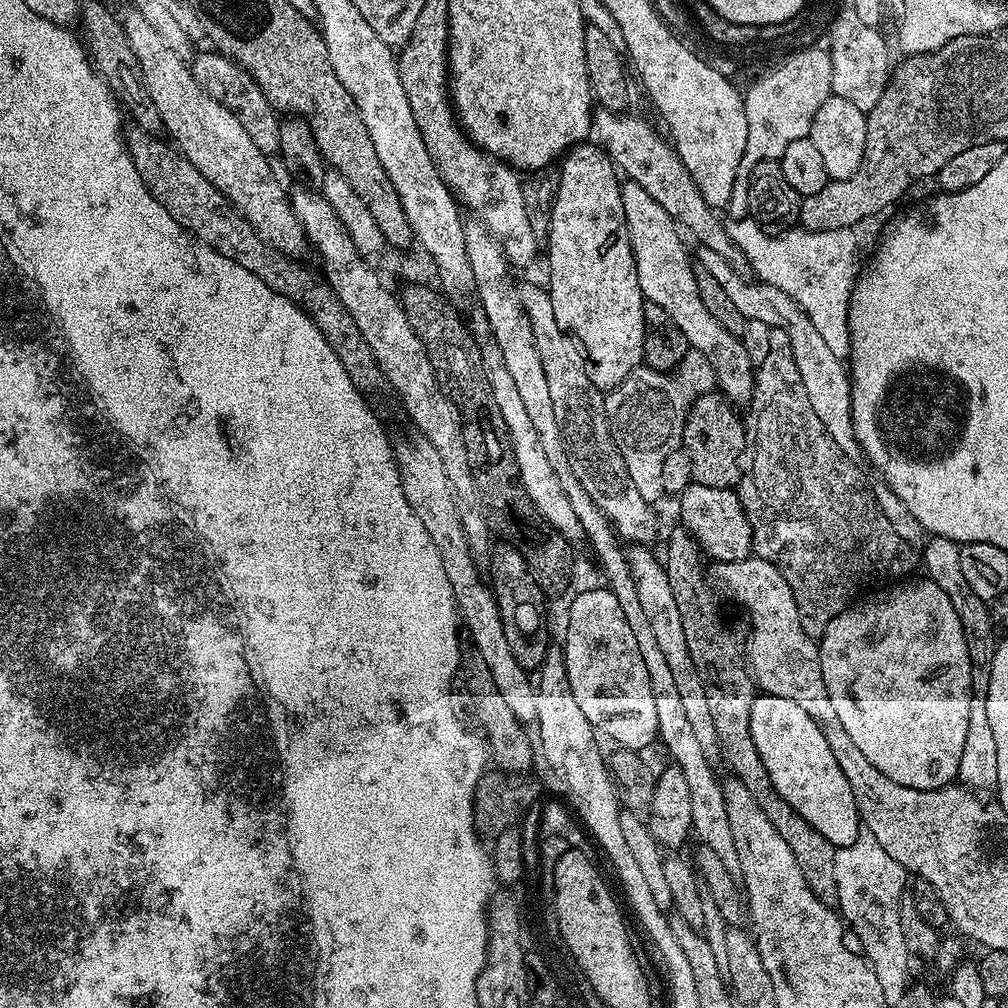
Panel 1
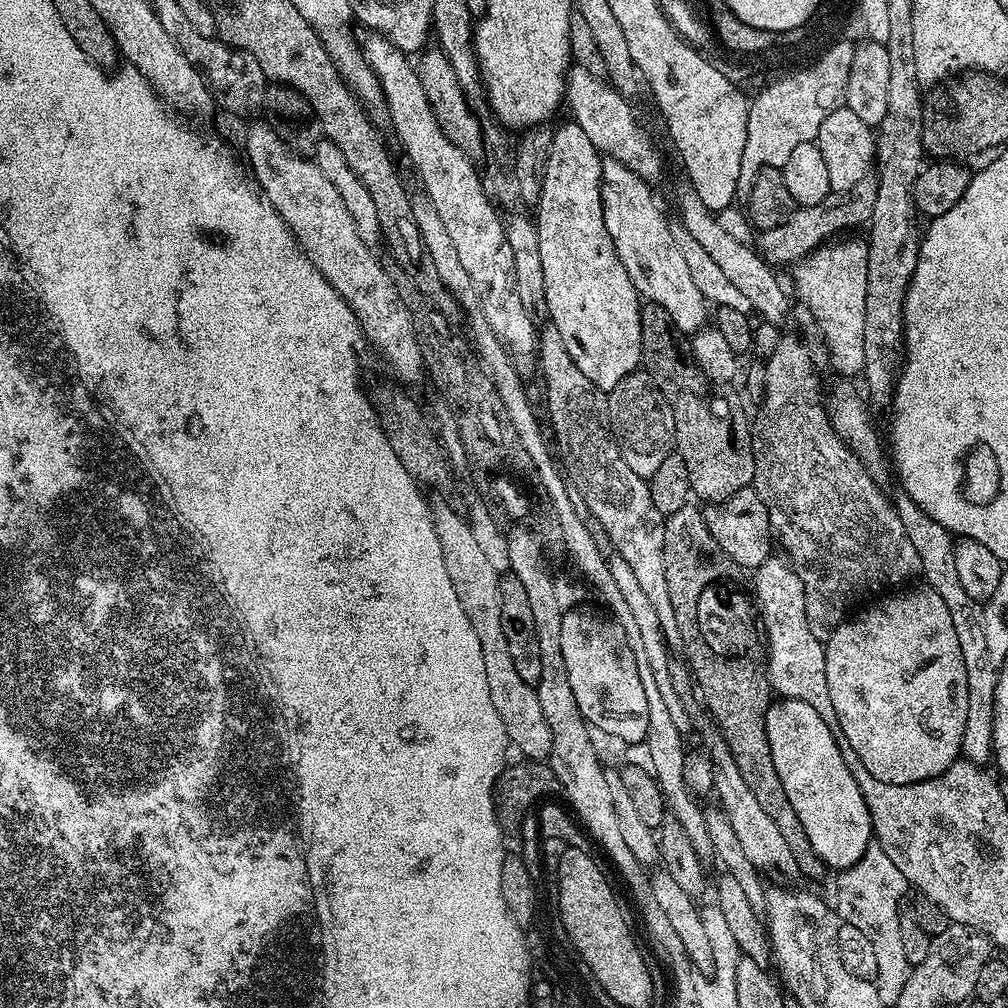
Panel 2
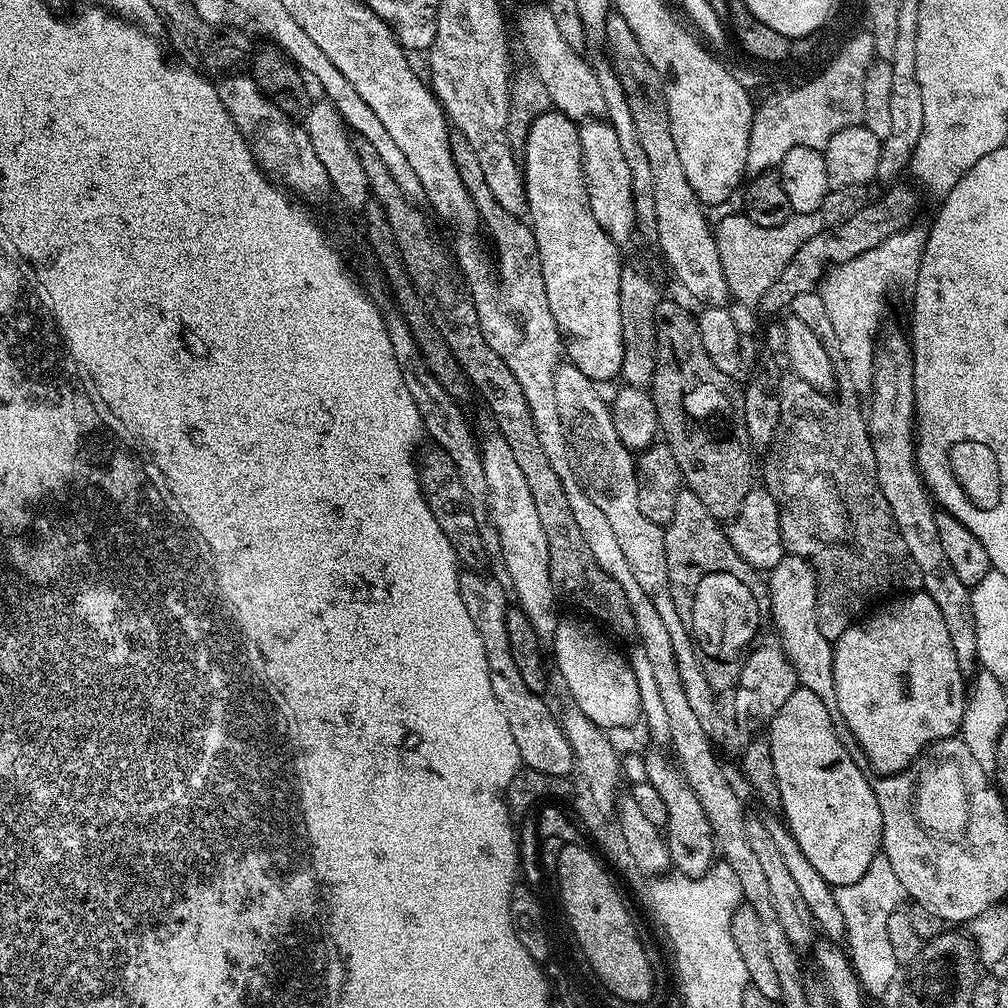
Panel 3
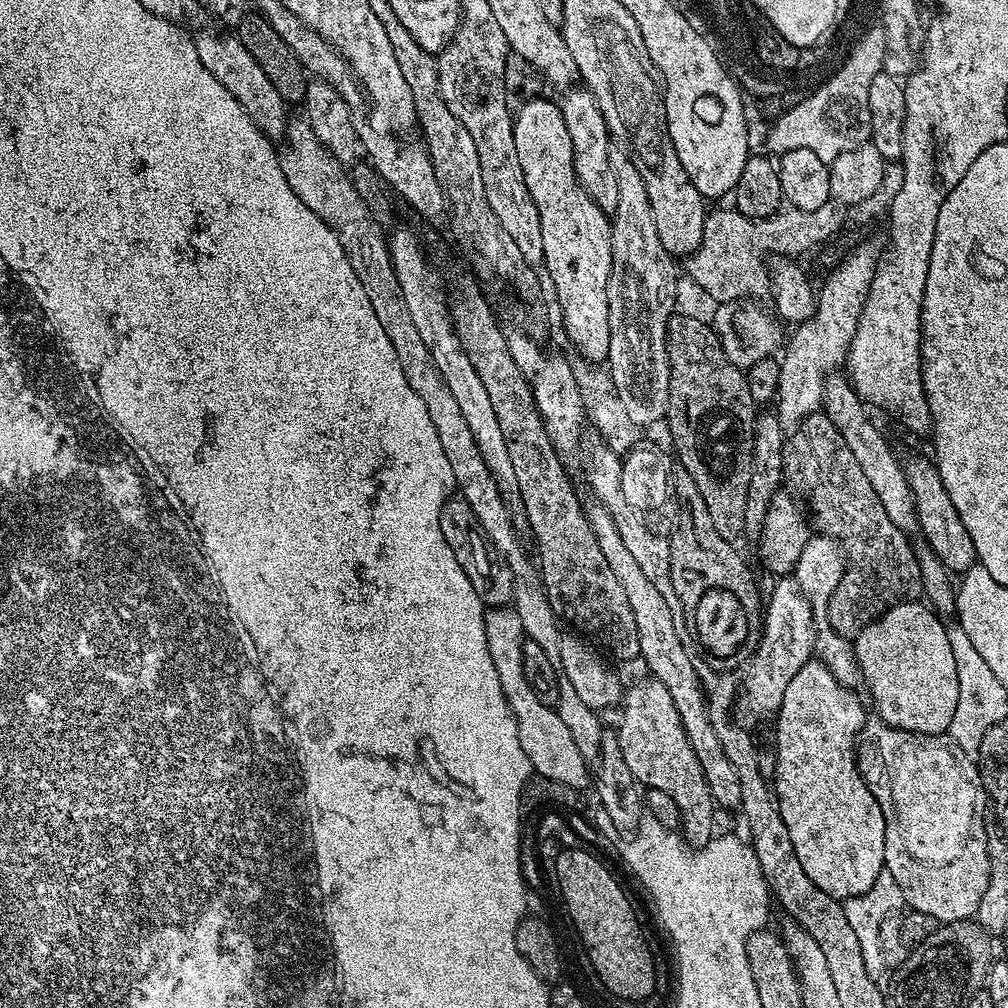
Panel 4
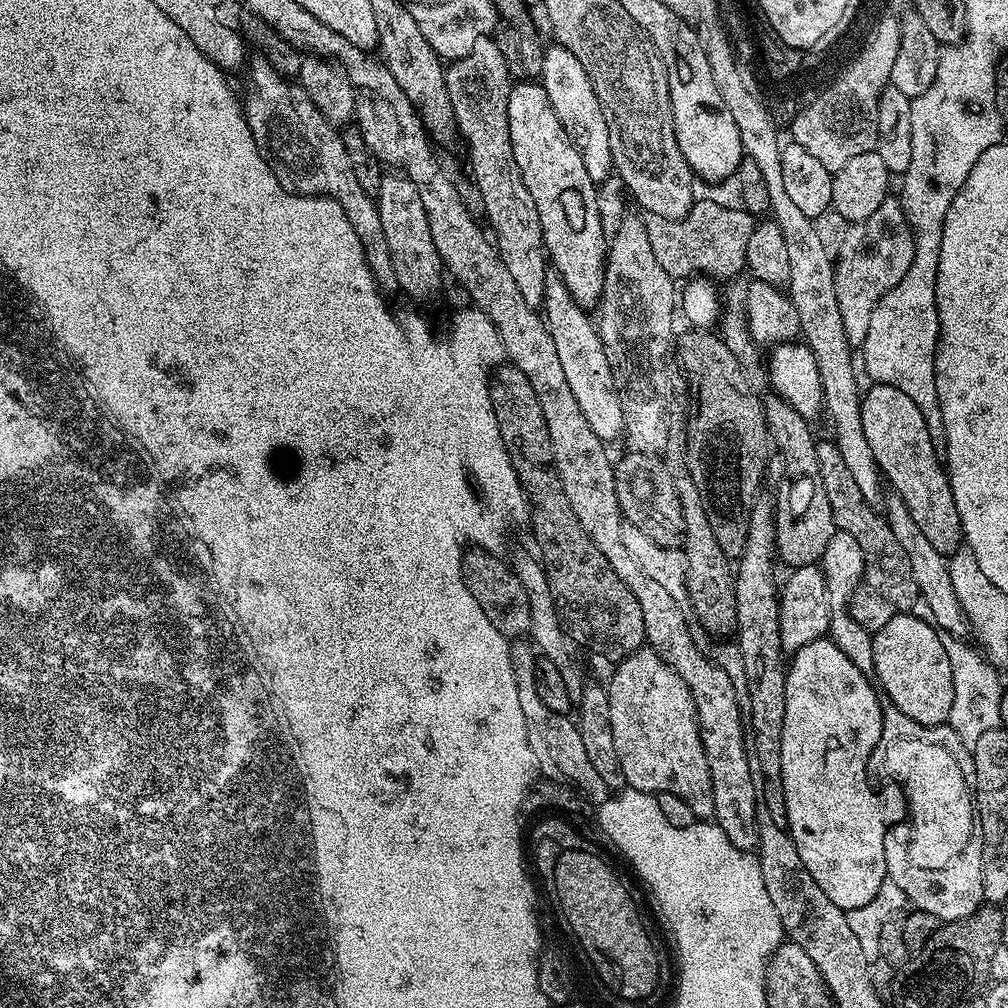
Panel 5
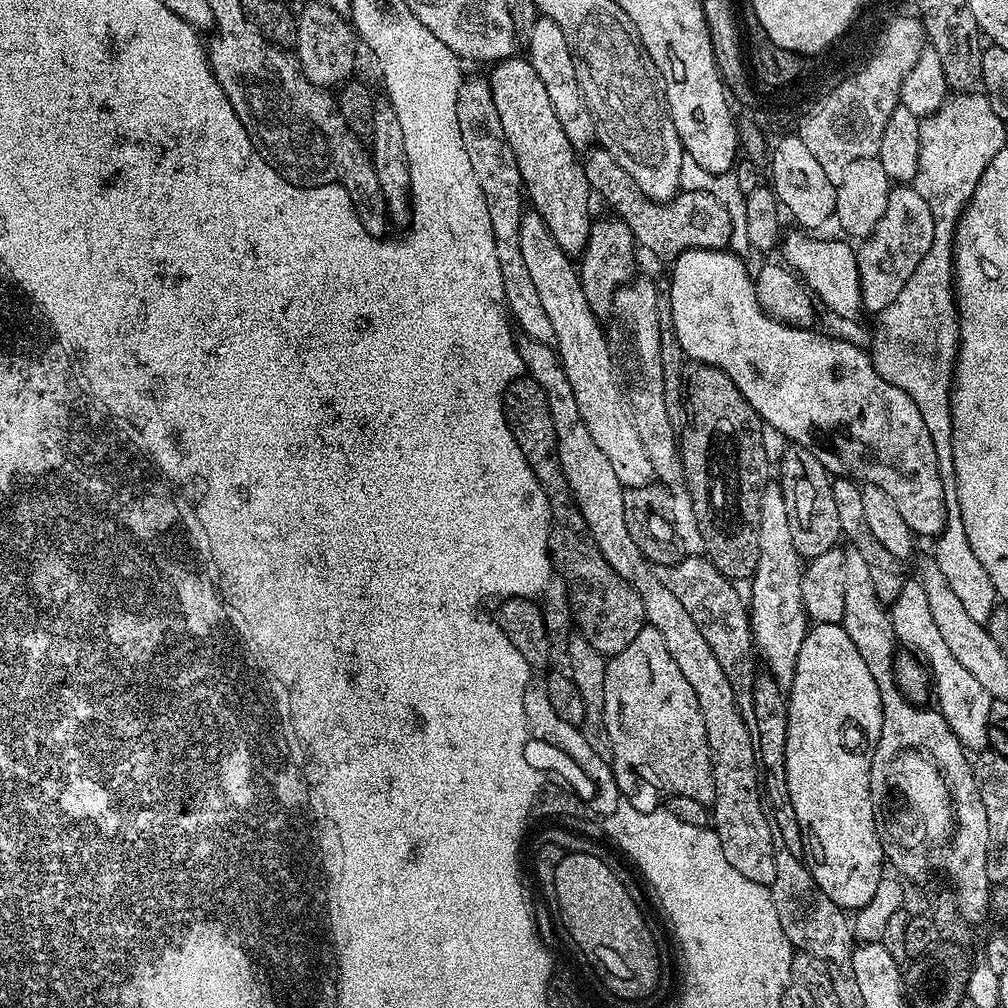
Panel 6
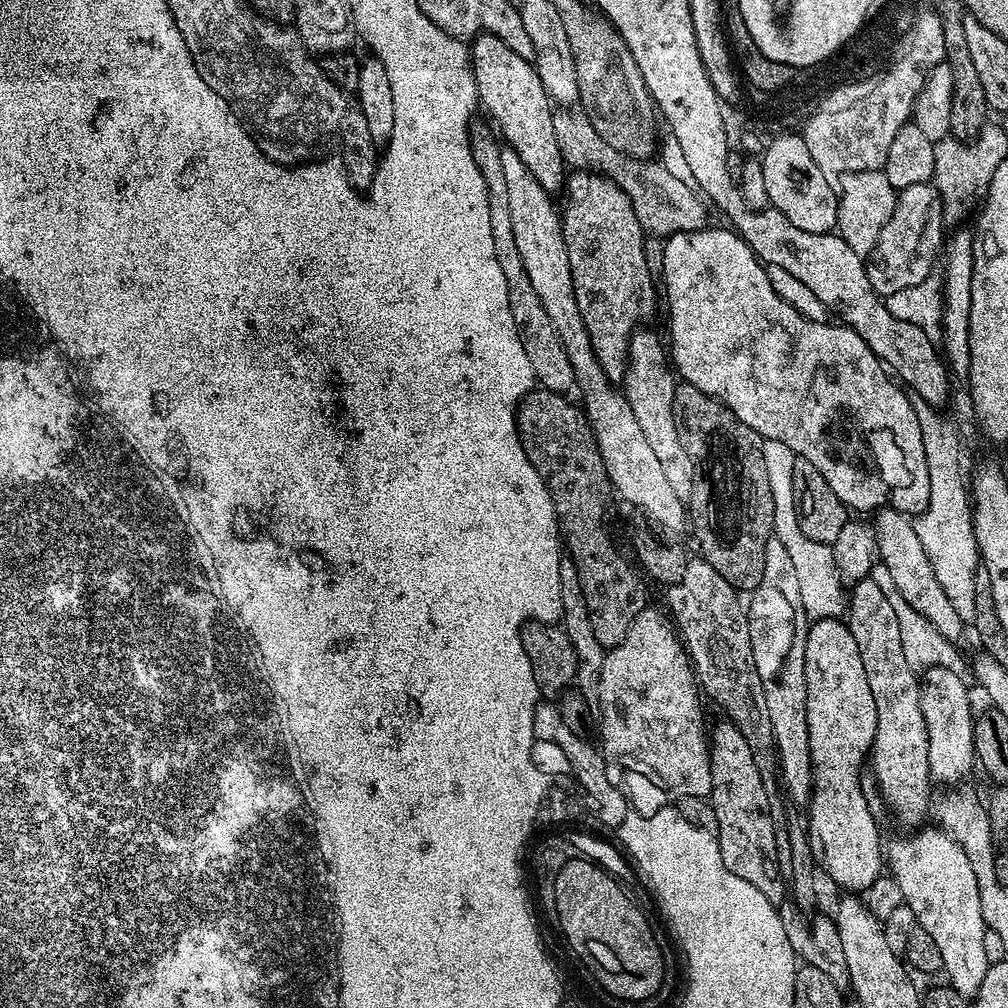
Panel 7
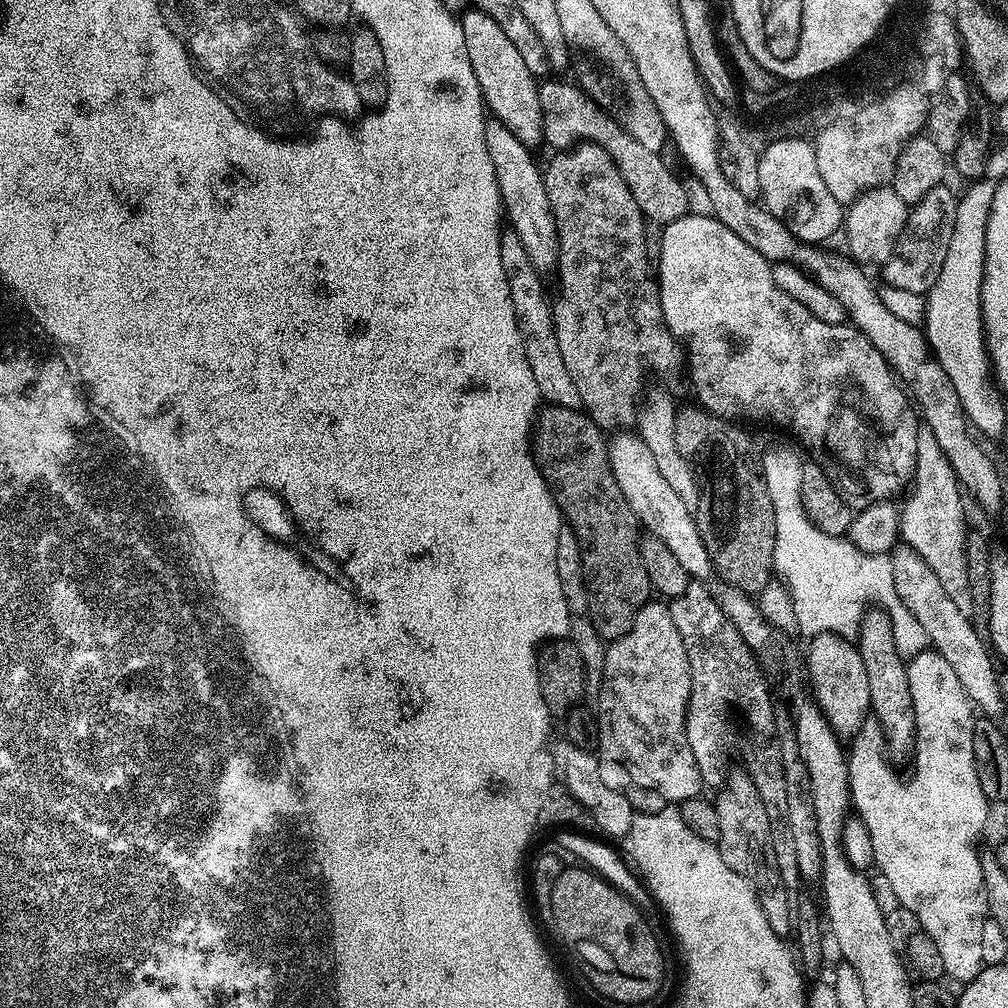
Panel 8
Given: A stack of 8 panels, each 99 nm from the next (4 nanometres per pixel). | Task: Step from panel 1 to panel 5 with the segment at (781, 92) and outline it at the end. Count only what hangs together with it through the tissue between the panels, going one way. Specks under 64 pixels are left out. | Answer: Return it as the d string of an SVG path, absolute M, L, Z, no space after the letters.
M894 18L884 20L876 28L867 51L848 68L847 75L803 116L795 119L790 127L794 143L810 150L810 154L814 154L814 158L818 158L818 162L822 162L828 172L835 174L842 170L842 166L846 166L846 162L850 162L850 158L876 151L878 98L882 90L889 87L890 70L894 70L894 62L898 58L898 42L902 42L900 21Z

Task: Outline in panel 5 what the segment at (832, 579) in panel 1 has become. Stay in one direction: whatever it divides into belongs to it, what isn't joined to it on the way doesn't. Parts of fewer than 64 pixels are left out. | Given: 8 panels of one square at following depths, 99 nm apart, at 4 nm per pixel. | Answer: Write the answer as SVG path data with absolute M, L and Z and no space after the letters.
M817 443L816 457L818 470L822 474L822 486L826 486L826 498L830 498L830 510L834 514L837 529L854 534L864 555L864 573L848 604L848 613L854 622L875 634L882 626L886 626L886 622L890 622L890 618L911 613L915 609L916 601L920 599L918 582L914 582L914 570L910 570L910 558L906 558L906 550L902 550L898 538L894 538L887 519L875 507L867 504L835 444Z

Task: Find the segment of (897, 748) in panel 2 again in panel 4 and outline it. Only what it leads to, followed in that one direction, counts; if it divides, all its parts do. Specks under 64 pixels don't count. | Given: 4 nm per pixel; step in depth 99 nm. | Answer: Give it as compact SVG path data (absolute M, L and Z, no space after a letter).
M911 600L894 606L855 636L856 667L868 683L868 692L880 711L877 712L879 719L885 720L889 728L901 728L924 737L947 733L950 722L954 722L954 710L958 710L958 678L962 668L956 665L956 652L943 623L945 621L927 603Z

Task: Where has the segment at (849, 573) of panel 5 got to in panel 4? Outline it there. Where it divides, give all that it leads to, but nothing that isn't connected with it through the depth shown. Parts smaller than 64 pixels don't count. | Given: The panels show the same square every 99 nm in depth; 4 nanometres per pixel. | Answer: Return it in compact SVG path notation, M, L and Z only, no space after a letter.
M823 534L809 535L806 542L806 550L802 550L802 558L798 558L798 564L794 578L800 583L800 589L808 596L808 601L814 614L816 623L816 650L815 655L827 664L828 669L835 673L842 682L851 681L851 676L857 675L856 649L849 637L838 634L830 626L828 621L828 603L838 586L838 582L844 573L846 553L840 546L840 541L832 536Z

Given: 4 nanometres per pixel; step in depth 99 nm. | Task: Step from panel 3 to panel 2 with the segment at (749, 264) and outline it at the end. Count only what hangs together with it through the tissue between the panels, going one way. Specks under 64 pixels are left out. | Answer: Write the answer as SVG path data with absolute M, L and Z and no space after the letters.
M869 178L845 192L833 192L831 196L818 202L818 206L797 207L794 215L786 222L782 222L782 226L766 228L759 233L758 251L765 260L776 266L799 262L808 253L829 241L826 239L834 235L835 232L840 232L843 228L856 228L859 224L867 225L874 214L875 201L876 181Z

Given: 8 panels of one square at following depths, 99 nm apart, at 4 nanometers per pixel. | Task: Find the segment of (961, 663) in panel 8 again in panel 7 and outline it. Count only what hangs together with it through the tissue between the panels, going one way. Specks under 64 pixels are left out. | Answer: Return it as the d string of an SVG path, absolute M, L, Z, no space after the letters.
M891 506L879 509L875 516L877 555L896 588L895 593L903 597L912 609L918 610L920 616L930 621L943 637L953 642L959 641L958 638L966 628L965 623L958 617L958 612L951 605L950 598L939 585L938 578L934 575L934 568L930 565L930 558L926 556L926 550L919 541L917 530L911 519Z

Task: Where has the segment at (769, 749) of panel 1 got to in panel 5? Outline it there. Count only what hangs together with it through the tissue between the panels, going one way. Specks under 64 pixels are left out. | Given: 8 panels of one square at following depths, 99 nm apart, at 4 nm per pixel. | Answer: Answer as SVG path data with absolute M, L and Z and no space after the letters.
M831 638L806 642L806 646L791 653L790 660L792 665L787 665L785 678L786 714L781 752L787 829L794 846L798 846L802 866L810 870L810 878L818 882L822 894L826 894L834 906L845 910L866 906L866 902L878 894L878 886L888 879L890 863L888 848L884 845L888 820L868 774L868 759L882 734L882 700L870 677L862 674Z

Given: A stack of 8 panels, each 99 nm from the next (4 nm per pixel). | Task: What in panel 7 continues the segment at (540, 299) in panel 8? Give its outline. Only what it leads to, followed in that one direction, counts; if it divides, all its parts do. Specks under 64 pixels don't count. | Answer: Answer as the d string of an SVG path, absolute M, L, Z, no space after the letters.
M480 118L473 119L468 125L468 137L470 154L474 154L474 162L478 162L478 170L482 170L482 178L488 187L490 234L494 234L494 254L506 278L506 294L510 294L510 314L514 314L514 326L518 326L522 346L526 349L526 358L530 358L530 366L534 366L536 384L559 396L571 397L577 391L574 366L570 366L570 358L566 358L562 338L558 338L558 330L554 330L550 314L546 314L542 301L538 299L538 293L534 291L530 277L526 274L526 266L522 266L522 254L518 254L518 246L514 242L514 222L510 222L510 194L506 190L506 177L503 173L501 141L493 125L488 122L483 124Z

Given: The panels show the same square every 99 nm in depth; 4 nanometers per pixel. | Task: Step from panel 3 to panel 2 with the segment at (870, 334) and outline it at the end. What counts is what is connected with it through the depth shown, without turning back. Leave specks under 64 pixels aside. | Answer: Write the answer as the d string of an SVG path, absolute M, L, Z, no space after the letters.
M844 240L833 248L821 246L795 265L796 292L816 319L824 344L832 351L832 366L844 378L856 378L864 371L862 330L866 326L866 270L868 254L863 243Z

